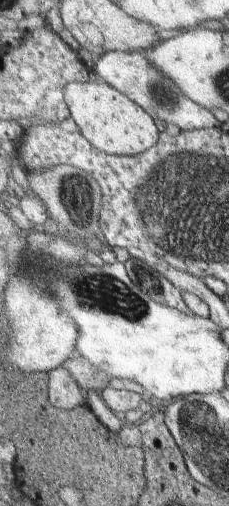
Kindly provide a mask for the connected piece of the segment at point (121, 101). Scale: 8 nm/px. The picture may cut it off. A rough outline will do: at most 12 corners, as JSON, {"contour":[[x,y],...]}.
{"contour":[[102,79],[65,89],[71,117],[106,153],[159,144],[154,117]]}

